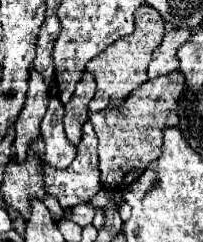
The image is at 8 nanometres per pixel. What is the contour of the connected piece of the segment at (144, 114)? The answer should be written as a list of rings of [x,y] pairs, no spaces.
[[[171,71],[165,77],[149,79],[137,87],[119,107],[107,107],[99,113],[89,113],[89,121],[93,123],[99,139],[99,171],[103,189],[123,191],[123,187],[129,187],[133,181],[137,181],[149,163],[159,157],[161,129],[177,113],[177,99],[183,91],[183,83],[185,75],[181,71]]]

